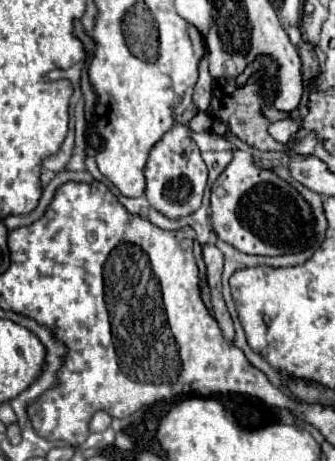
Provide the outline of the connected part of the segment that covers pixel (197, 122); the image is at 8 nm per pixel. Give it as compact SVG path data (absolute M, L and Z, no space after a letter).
M197 113L193 119L191 119L191 123L189 123L189 127L191 127L191 131L195 131L195 133L209 133L209 129L211 129L211 117L207 115L207 113Z

